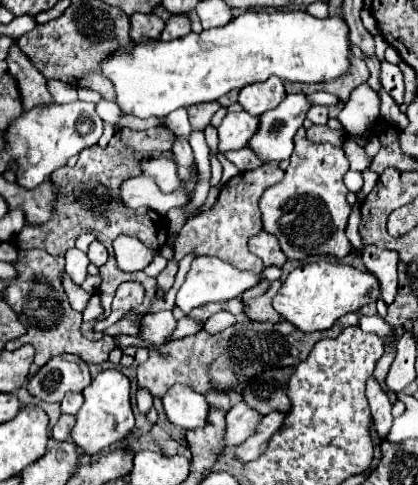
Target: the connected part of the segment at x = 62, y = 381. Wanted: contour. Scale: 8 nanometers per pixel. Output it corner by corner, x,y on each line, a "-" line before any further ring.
78,355
52,357
28,383
28,391
42,401
62,401
68,391
82,393
90,385
88,363

